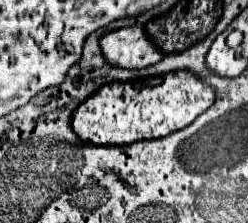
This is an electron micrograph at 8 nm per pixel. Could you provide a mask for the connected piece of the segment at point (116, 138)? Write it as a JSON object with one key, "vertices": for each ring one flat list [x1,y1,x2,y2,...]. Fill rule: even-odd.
{"vertices":[[188,71,140,79,138,83,108,83,90,95,72,113,72,131,90,145,130,145,144,139,160,139,190,125,214,103,214,91]]}

